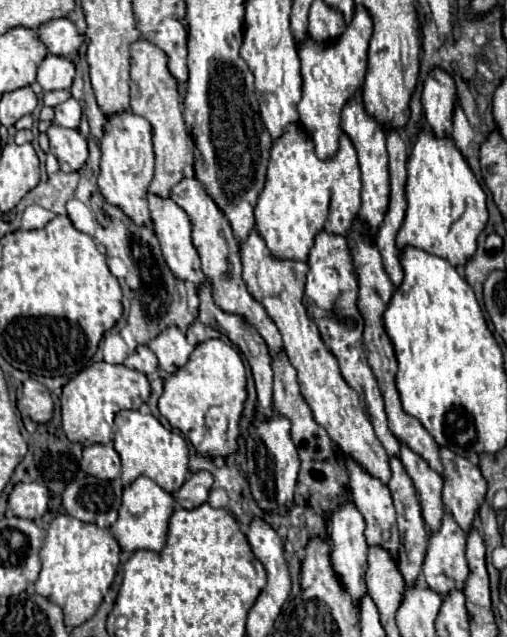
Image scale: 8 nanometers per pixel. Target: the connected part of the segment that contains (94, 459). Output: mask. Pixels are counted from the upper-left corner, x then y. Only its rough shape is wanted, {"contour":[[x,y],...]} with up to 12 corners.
{"contour":[[112,443],[84,447],[80,465],[104,481],[118,477],[120,457]]}

